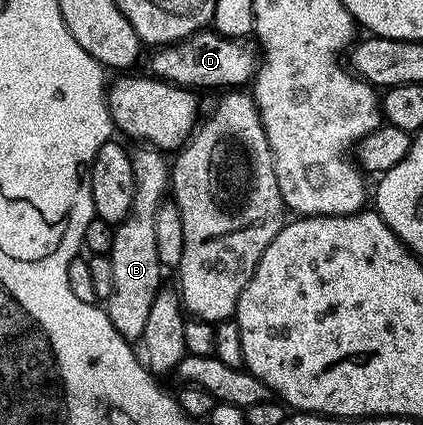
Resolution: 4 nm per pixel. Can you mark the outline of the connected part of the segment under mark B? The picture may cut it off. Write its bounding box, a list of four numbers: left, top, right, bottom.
[104,147,171,343]

